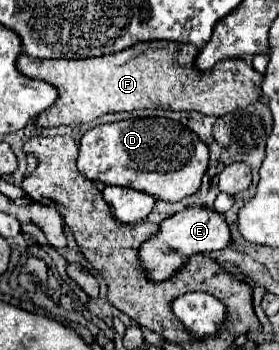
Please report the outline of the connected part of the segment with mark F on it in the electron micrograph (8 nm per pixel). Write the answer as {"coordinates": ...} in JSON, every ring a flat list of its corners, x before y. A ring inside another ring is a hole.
{"coordinates":[[155,40,155,42,139,42,123,52,115,52,111,56,87,58,87,60,39,60,21,54,17,60,17,68,21,74,29,78,39,78,53,84,59,90,59,100,39,114,37,126,75,126,93,122,107,112,131,112,139,108,163,108,163,110,195,110,207,116,223,116,237,108,245,108,259,100,263,76,253,70,253,66,245,64,243,58,225,58,215,64,213,70,201,72,195,66,199,48,191,44]]}

